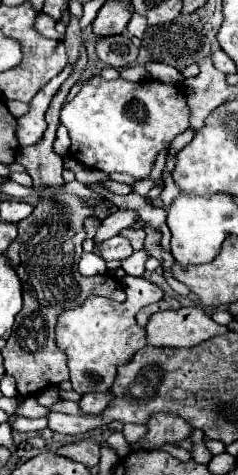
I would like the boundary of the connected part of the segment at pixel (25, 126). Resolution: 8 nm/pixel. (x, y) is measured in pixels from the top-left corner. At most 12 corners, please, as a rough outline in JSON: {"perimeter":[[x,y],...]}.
{"perimeter":[[76,62],[54,76],[18,118],[20,146],[36,144],[44,130],[44,112]]}

